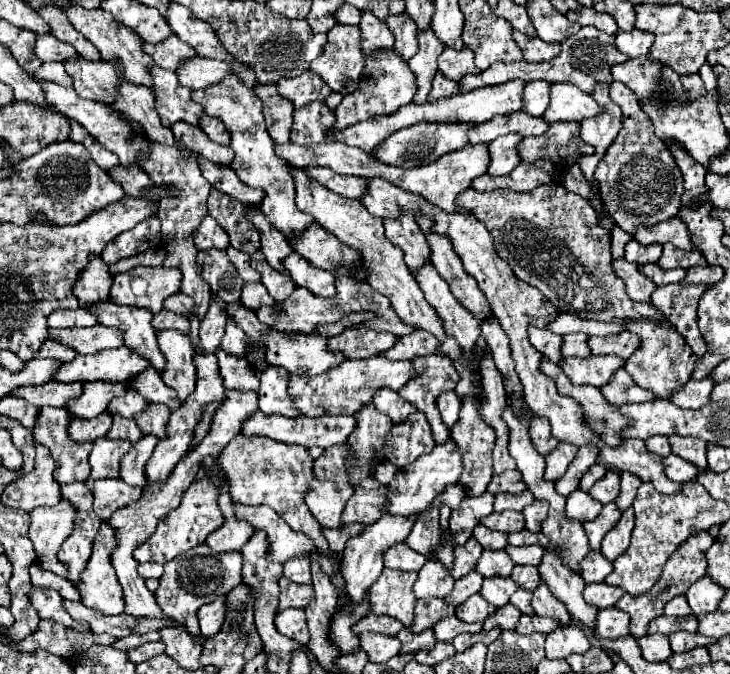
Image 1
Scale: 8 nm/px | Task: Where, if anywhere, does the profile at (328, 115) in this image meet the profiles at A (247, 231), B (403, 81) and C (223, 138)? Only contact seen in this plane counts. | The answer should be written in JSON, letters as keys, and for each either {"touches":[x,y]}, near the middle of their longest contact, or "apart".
{"A":"apart","B":{"touches":[332,125]},"C":"apart"}

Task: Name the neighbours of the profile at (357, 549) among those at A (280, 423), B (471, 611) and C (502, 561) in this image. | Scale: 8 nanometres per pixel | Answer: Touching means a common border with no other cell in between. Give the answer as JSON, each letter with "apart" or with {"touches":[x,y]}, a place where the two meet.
{"A":"apart","B":"apart","C":"apart"}

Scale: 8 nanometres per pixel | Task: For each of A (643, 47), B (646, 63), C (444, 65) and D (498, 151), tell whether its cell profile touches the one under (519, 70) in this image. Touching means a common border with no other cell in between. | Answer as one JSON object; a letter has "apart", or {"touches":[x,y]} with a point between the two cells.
{"A":{"touches":[617,48]},"B":{"touches":[616,64]},"C":{"touches":[466,74]},"D":"apart"}

